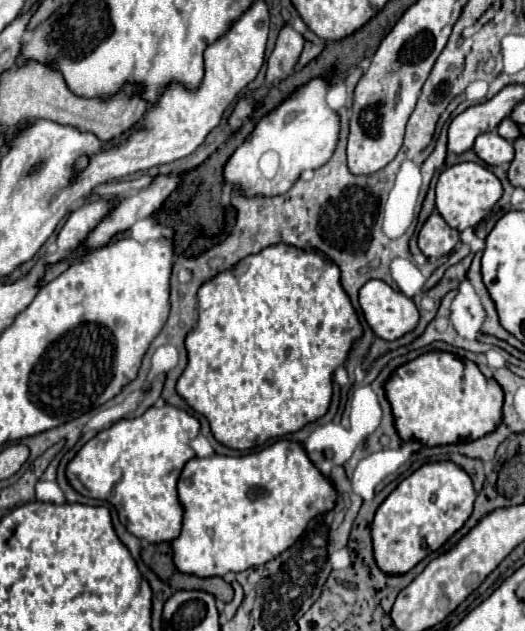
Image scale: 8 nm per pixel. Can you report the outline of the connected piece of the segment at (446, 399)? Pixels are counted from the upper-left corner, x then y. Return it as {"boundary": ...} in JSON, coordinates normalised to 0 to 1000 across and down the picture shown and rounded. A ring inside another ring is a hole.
{"boundary":[[[821,555],[756,580],[730,615],[745,640],[760,694],[790,697],[810,707],[874,704],[920,694],[928,685],[943,681],[958,647],[958,618],[950,609],[924,599],[905,574],[859,558]]]}

